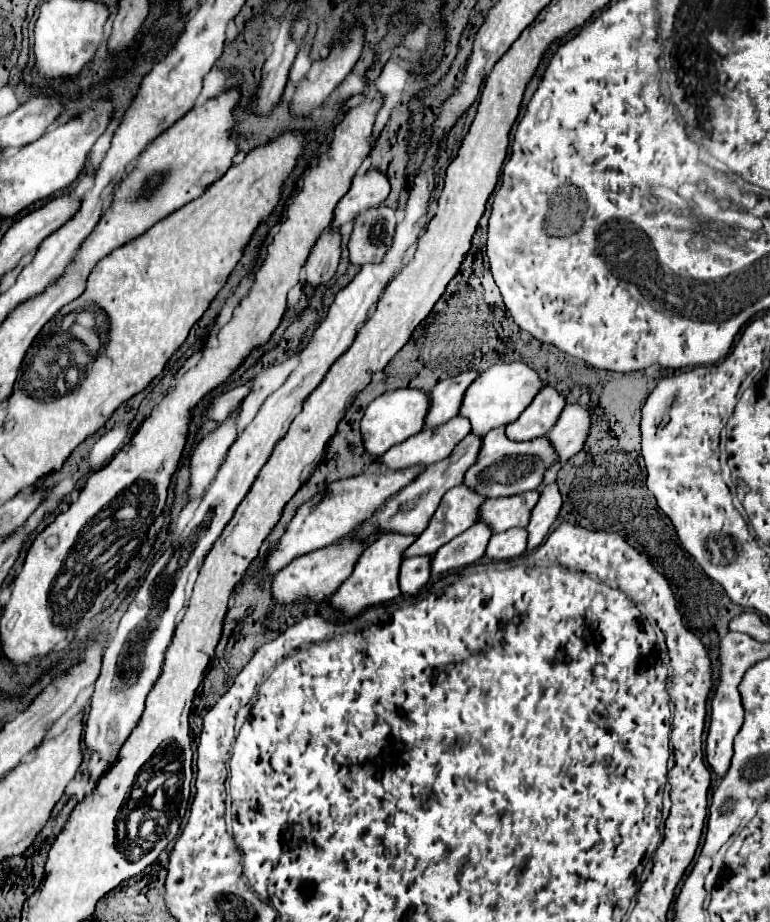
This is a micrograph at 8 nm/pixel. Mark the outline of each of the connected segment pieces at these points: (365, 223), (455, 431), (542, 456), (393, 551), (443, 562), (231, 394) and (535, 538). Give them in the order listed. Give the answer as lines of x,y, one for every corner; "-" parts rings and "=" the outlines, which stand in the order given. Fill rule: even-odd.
388,206
370,208
354,222
354,232
348,242
350,262
356,266
382,262
394,238
398,218
=
452,418
444,426
424,428
420,434
404,440
402,444
392,446
386,454
378,458
378,462
390,470
404,470
412,466
430,466
448,458
454,446
470,434
470,422
466,418
=
494,428
482,438
482,452
478,452
478,462
470,466
464,474
464,486
482,494
486,498
514,496
528,490
536,490
542,482
544,470
554,462
554,450
548,438
536,438
530,442
512,442
506,438
504,428
=
382,534
376,542
372,542
354,564
354,572
350,578
336,590
336,594
330,598
330,606
340,612
344,618
356,618
364,610
372,606
380,606
384,602
394,600
400,594
398,588
398,568
402,562
402,550
410,546
416,538
404,536
404,534
=
480,522
470,526
470,530
466,530
458,538
452,538
432,556
432,574
444,574
474,564
478,558
484,556
490,536
490,528
482,526
=
250,384
238,386
234,390
224,392
222,396
214,398
210,410
208,410
208,418
216,420
216,422
226,422
226,418
230,418
230,414
234,414
234,410
240,410
242,402
246,400
246,396
252,392
=
554,482
540,492
540,500
530,514
530,522
526,526
526,530
528,530
528,552
536,550
544,542
544,538
550,532
550,526
554,524
554,520
560,512
560,506
562,506
562,496
560,496
558,486

